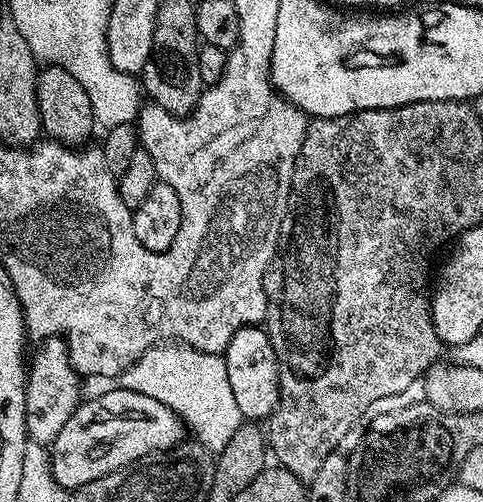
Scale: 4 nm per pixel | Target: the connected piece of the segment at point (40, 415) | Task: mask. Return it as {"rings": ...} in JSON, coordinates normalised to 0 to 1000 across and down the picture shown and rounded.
{"rings":[[[99,671],[77,689],[70,721],[60,721],[54,755],[54,869],[64,880],[101,888],[124,867],[124,851],[161,817],[170,771],[166,745],[145,721],[128,671]]]}

